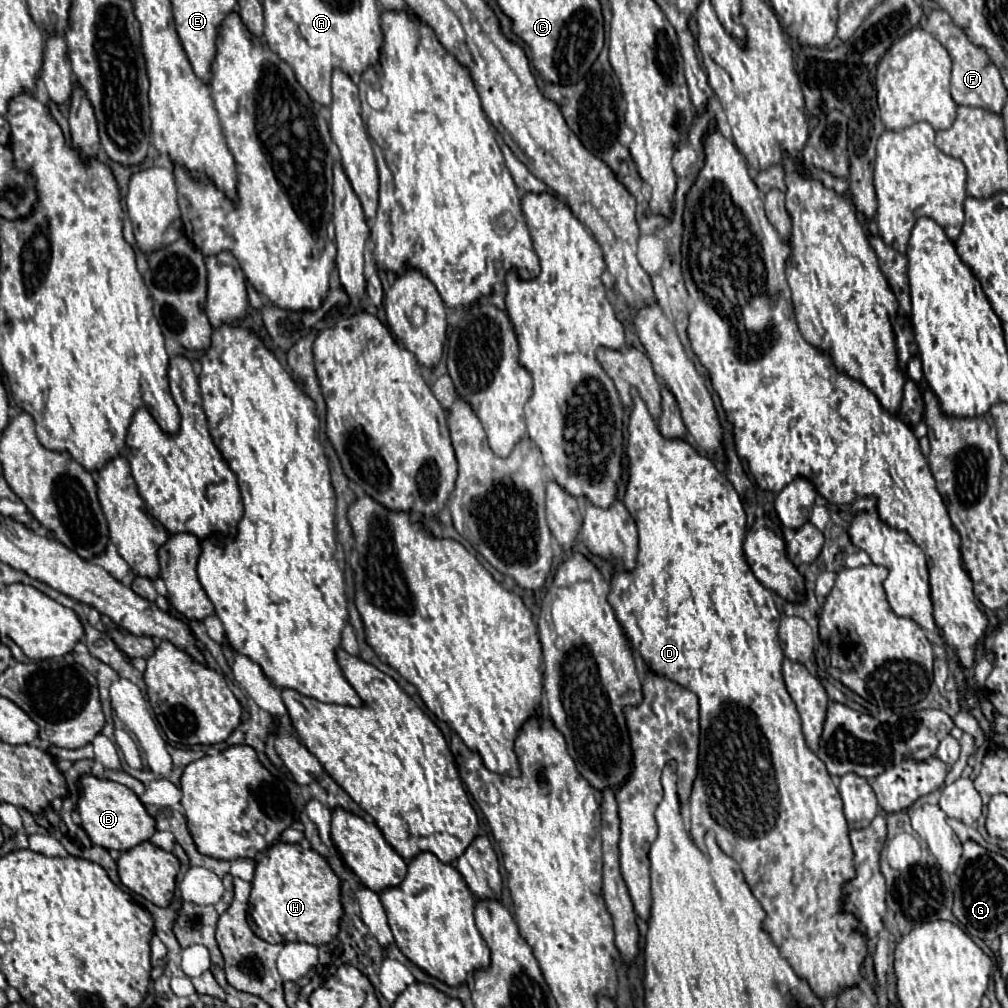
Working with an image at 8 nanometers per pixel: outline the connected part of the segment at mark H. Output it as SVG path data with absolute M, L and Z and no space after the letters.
M276 842L258 858L248 900L248 926L258 938L270 944L306 942L322 946L336 938L340 916L340 880L318 852L300 844Z

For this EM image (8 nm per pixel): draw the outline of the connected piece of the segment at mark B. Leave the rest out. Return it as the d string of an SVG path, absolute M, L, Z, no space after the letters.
M84 774L78 780L80 798L76 804L76 812L80 814L80 826L92 840L92 844L102 846L106 850L128 850L144 840L150 840L154 828L154 818L146 812L144 804L138 800L138 796L112 780L100 780L96 776Z

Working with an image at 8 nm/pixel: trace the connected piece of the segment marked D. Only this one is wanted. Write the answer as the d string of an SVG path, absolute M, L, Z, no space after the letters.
M632 390L634 408L630 414L630 426L628 426L628 458L630 458L630 480L626 486L626 498L624 504L630 514L634 514L638 536L640 536L640 550L638 550L638 566L632 572L616 572L610 586L608 602L616 612L616 618L620 622L622 634L628 640L630 648L640 654L644 666L648 672L656 676L664 676L682 688L694 692L700 700L700 762L698 762L698 778L694 782L692 794L690 794L690 814L692 814L692 838L700 850L704 848L704 834L708 830L714 830L718 846L724 850L724 854L732 856L742 872L744 878L754 894L754 898L760 902L760 906L766 912L766 918L762 922L764 932L770 934L774 944L780 950L780 956L788 960L788 964L796 970L800 978L808 982L816 998L826 1002L830 996L836 996L836 990L840 986L848 986L848 982L864 982L862 966L868 954L868 938L864 932L858 930L858 918L852 912L844 910L846 894L844 886L856 878L854 858L852 858L852 844L850 844L850 830L846 824L846 818L842 814L842 800L838 794L838 788L834 786L830 774L826 772L824 764L818 760L818 756L806 746L802 728L800 728L800 716L796 712L796 706L786 692L784 680L782 680L782 660L784 652L778 640L778 620L780 614L774 606L774 594L772 590L764 588L756 576L752 574L742 544L746 536L746 514L740 502L738 492L730 484L730 480L716 468L716 464L708 458L702 458L688 442L684 440L666 440L660 436L658 426L654 418L650 416L644 400L638 396L636 390Z

